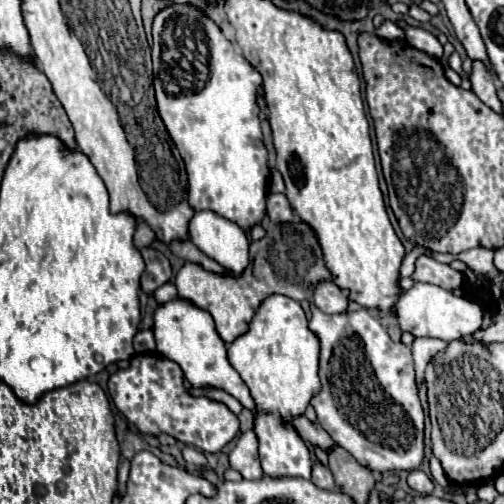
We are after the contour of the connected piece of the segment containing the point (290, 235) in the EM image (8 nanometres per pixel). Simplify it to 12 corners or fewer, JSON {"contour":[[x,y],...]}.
{"contour":[[268,224],[236,276],[186,262],[178,296],[230,344],[266,296],[296,302],[332,280],[314,230]]}

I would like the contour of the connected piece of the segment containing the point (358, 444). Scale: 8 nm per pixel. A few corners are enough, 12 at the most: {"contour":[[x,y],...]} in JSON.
{"contour":[[366,308],[322,342],[320,426],[372,472],[416,470],[424,412],[410,348]]}

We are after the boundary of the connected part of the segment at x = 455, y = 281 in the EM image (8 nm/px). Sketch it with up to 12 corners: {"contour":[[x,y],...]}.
{"contour":[[418,256],[412,280],[446,290],[464,288],[462,272]]}

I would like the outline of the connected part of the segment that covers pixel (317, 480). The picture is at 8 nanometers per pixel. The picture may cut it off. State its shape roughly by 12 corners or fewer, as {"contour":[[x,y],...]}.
{"contour":[[318,460],[312,466],[312,482],[318,488],[334,488],[332,472]]}

